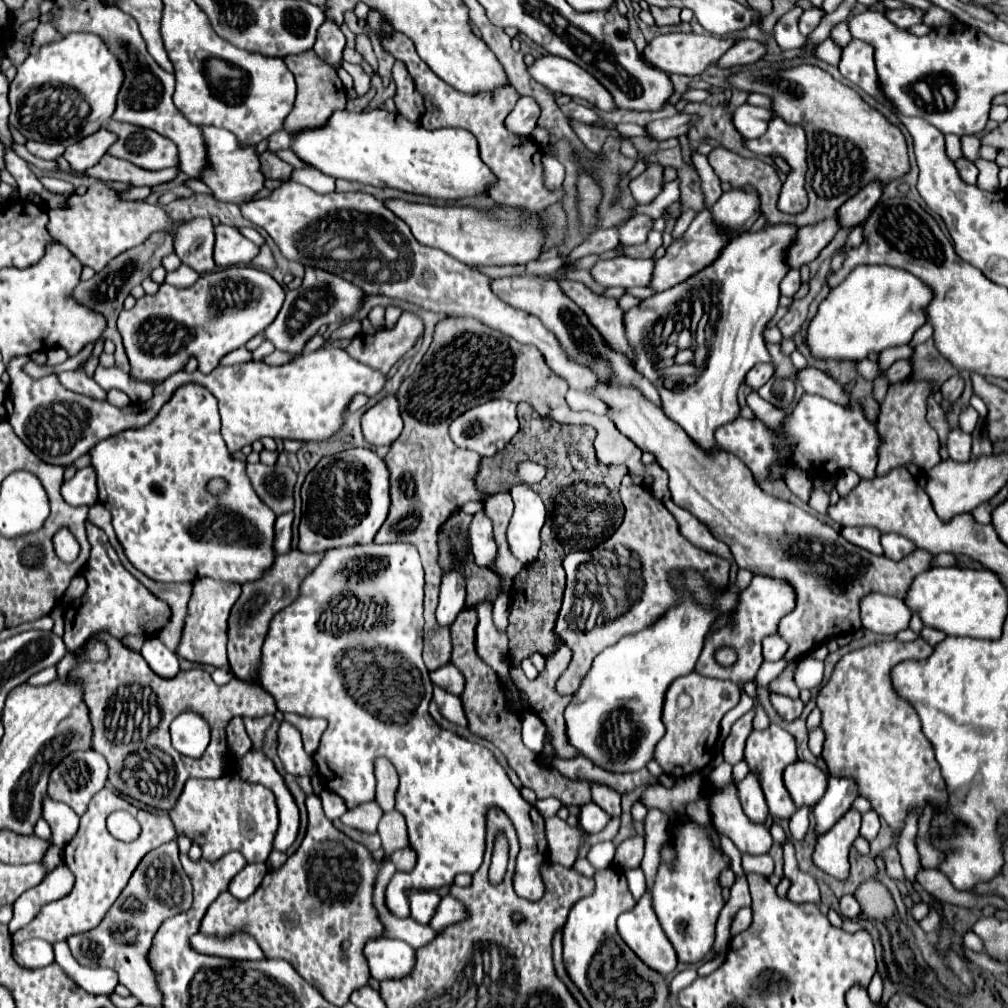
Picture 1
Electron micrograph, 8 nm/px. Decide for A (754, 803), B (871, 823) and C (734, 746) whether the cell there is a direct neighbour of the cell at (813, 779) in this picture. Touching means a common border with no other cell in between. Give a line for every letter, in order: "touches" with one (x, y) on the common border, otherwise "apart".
A: apart
B: apart
C: apart

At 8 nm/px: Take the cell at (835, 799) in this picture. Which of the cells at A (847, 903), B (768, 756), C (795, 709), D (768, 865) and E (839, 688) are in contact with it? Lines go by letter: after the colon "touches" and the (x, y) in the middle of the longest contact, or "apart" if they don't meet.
A: apart
B: apart
C: apart
D: apart
E: touches (848, 777)

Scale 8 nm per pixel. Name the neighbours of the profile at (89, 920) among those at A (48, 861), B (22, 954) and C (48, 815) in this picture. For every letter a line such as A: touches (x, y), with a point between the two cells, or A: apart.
A: touches (63, 854)
B: touches (41, 939)
C: touches (76, 832)

